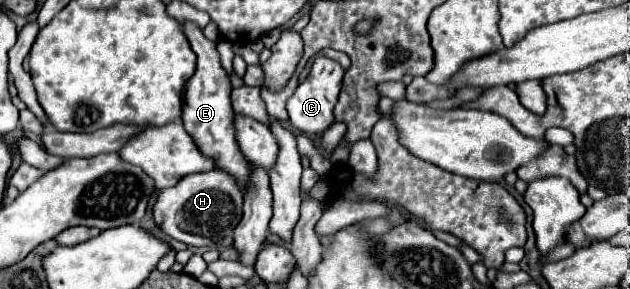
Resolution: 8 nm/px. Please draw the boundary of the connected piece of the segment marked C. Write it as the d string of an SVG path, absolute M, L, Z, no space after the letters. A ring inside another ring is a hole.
M318 57L310 69L310 75L298 85L296 93L288 99L288 115L290 123L306 135L322 135L332 123L334 123L334 105L342 87L342 75L344 69L326 57Z

